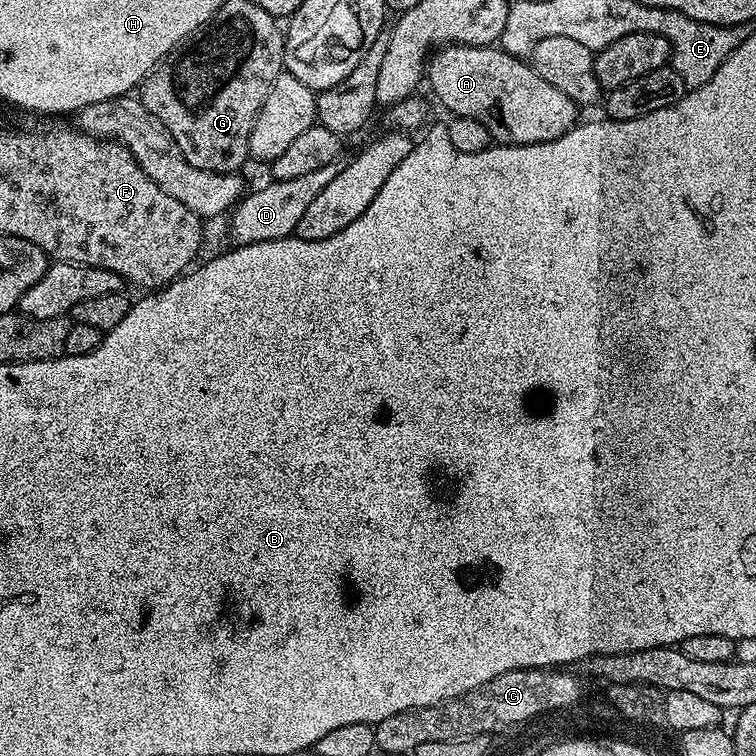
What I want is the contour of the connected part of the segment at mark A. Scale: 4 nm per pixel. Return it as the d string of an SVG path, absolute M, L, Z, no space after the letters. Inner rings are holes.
M445 44L433 51L426 61L426 84L432 87L442 107L452 116L474 118L482 122L497 145L541 144L562 138L578 122L578 105L558 86L539 76L527 59L512 56L499 46L470 46L469 44Z

